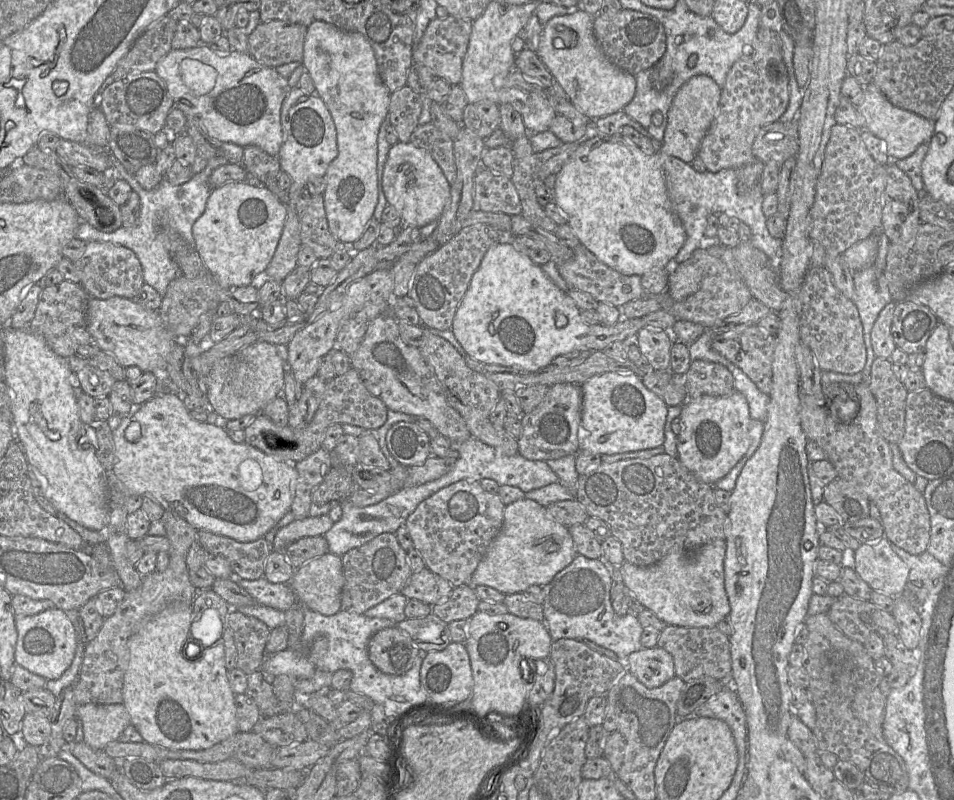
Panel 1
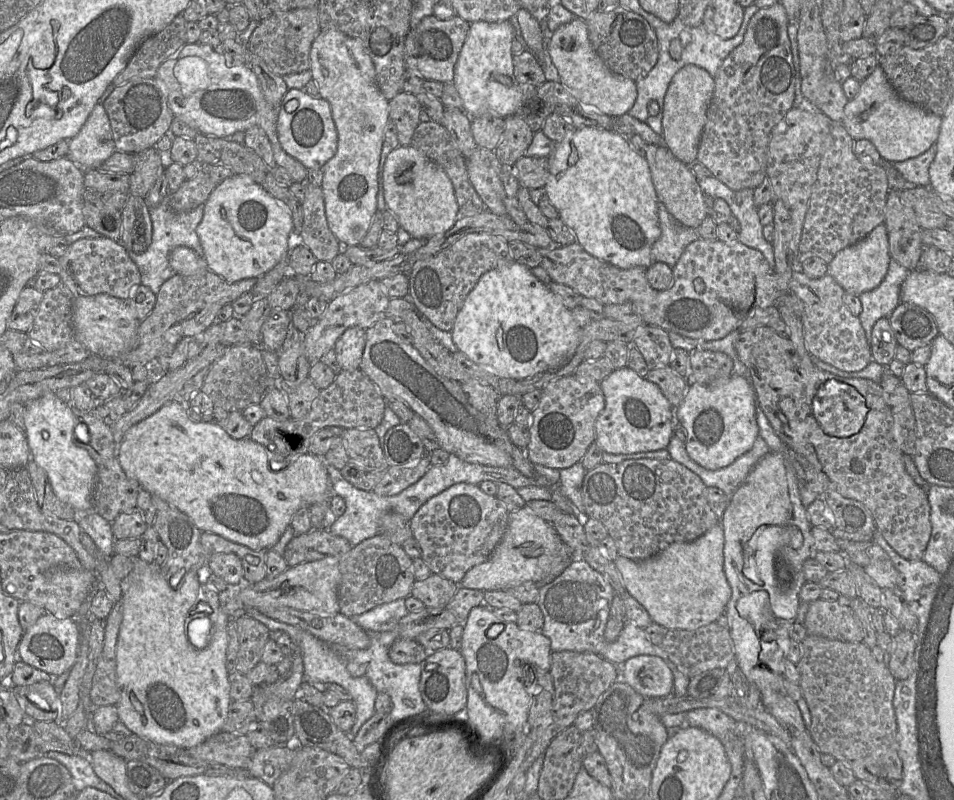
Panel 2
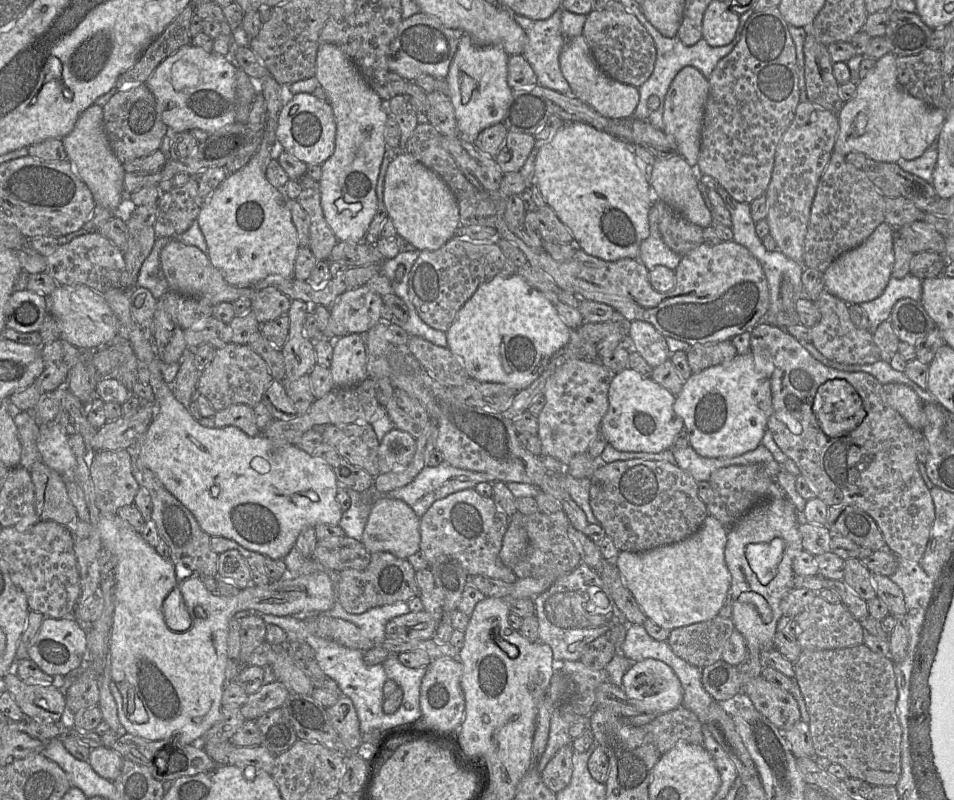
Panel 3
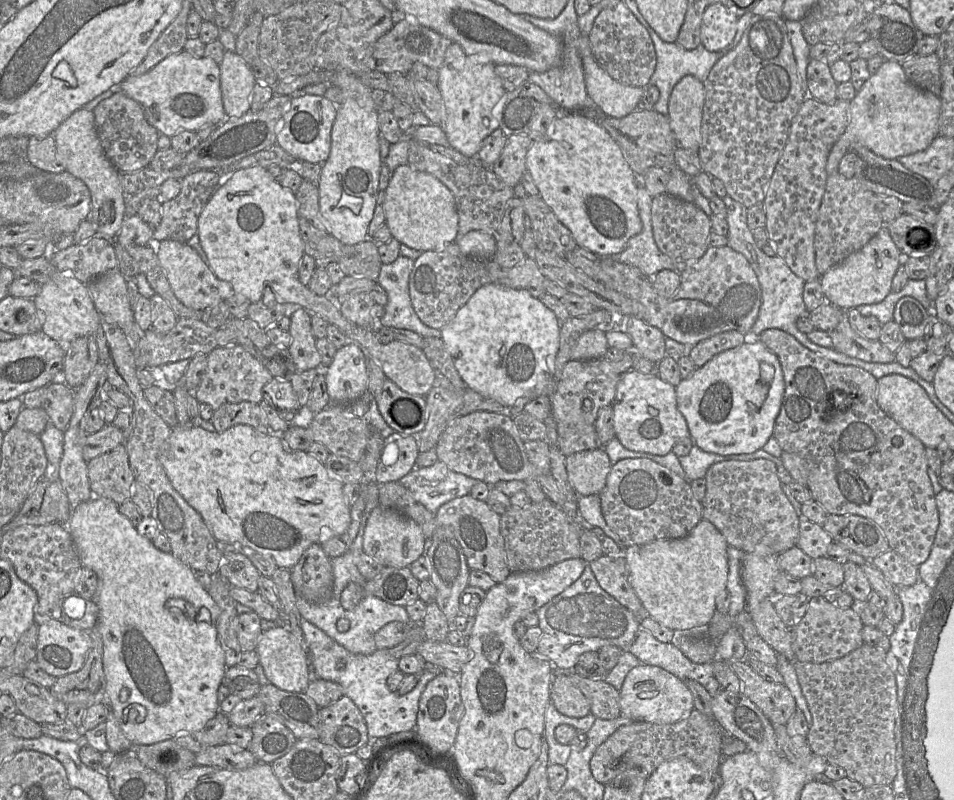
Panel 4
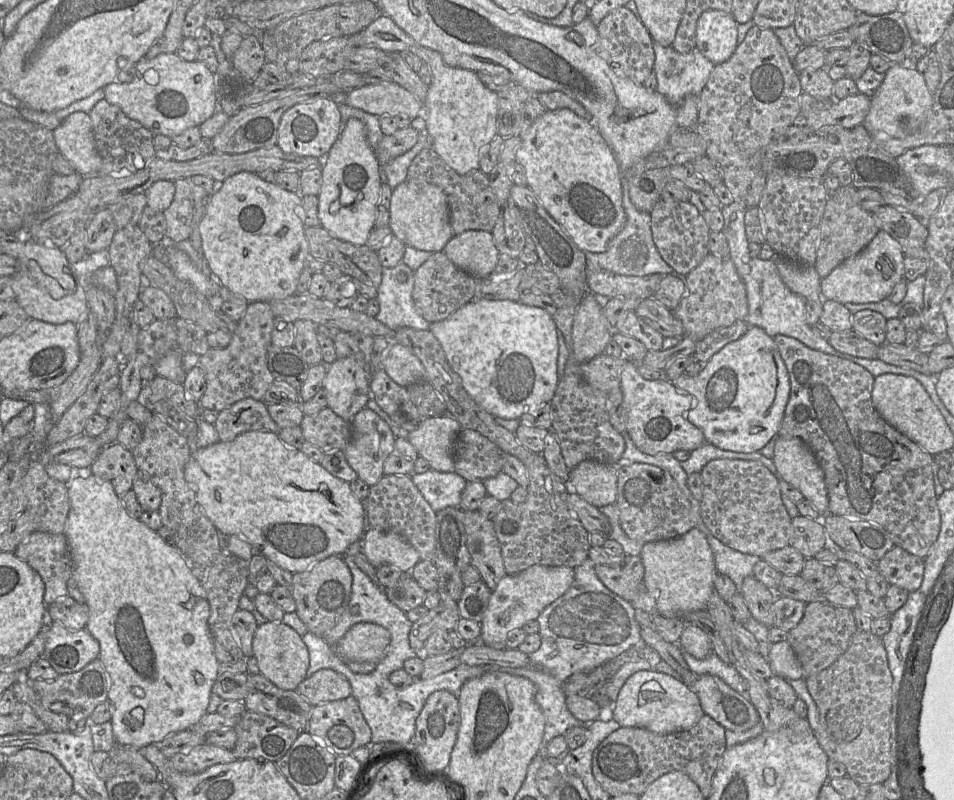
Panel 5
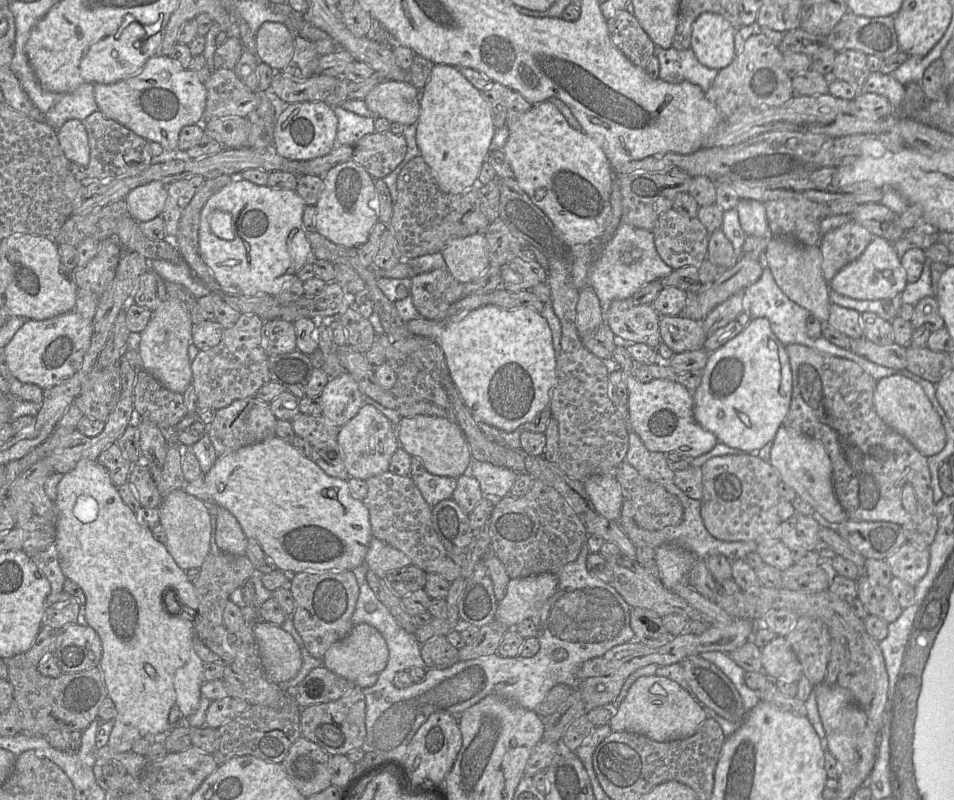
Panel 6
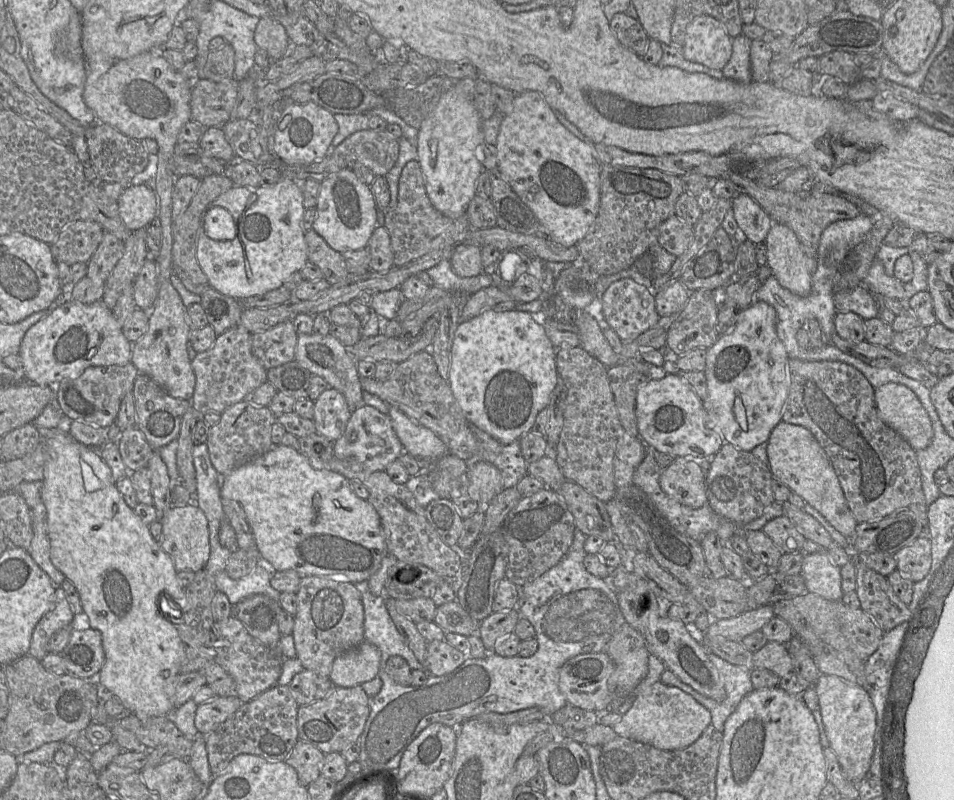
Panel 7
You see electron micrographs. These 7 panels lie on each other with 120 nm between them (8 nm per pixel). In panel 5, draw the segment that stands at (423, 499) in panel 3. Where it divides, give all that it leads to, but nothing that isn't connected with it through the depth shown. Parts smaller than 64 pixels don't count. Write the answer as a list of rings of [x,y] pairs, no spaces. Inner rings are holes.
[[[429,469],[421,474],[413,473],[411,479],[436,513],[447,507],[460,507],[467,481],[457,473]]]

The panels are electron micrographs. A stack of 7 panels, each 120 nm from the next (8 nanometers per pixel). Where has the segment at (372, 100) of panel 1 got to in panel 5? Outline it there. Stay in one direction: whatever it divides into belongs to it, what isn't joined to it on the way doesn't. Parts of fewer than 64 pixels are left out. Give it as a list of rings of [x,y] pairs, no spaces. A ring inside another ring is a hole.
[[[350,118],[327,154],[326,165],[322,168],[322,186],[317,196],[318,218],[321,226],[332,237],[356,246],[367,243],[370,233],[375,228],[377,207],[381,197],[380,168],[382,167],[376,158],[375,152],[367,141],[365,125],[357,118]]]

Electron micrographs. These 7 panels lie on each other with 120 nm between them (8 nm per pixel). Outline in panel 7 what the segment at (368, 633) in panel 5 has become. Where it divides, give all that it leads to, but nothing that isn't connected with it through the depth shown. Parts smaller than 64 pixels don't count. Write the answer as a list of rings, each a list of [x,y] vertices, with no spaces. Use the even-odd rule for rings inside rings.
[[[364,640],[334,660],[329,677],[336,687],[361,686],[378,676],[380,660],[379,648]]]

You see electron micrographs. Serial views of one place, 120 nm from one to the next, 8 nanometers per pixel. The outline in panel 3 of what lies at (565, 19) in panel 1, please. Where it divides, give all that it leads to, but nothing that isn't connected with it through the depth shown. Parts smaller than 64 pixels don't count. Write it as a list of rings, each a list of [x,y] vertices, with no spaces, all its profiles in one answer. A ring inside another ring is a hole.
[[[582,34],[567,39],[559,56],[559,64],[574,97],[610,119],[624,119],[633,116],[639,102],[638,88],[619,82],[607,75],[594,59]]]

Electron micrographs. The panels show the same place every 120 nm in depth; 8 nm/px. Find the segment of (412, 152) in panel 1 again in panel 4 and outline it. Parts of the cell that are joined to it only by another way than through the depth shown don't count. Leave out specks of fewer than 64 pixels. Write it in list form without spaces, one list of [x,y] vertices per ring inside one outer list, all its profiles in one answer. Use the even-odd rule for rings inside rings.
[[[408,163],[391,174],[385,190],[385,218],[393,238],[409,248],[439,251],[458,238],[458,214],[452,192],[436,177],[413,169]]]

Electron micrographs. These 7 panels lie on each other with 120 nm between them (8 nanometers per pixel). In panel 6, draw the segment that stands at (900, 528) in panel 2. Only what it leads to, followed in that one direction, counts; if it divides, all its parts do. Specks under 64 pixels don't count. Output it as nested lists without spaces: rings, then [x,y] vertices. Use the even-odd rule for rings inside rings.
[[[788,344],[785,348],[792,373],[792,397],[782,425],[823,443],[832,463],[834,492],[848,519],[898,524],[905,533],[907,543],[929,548],[935,538],[938,524],[928,457],[922,455],[906,438],[891,429],[878,416],[873,400],[877,381],[851,360],[819,352],[801,344]],[[905,484],[910,484],[916,495],[917,506],[914,512],[906,511],[902,505],[901,490]]]

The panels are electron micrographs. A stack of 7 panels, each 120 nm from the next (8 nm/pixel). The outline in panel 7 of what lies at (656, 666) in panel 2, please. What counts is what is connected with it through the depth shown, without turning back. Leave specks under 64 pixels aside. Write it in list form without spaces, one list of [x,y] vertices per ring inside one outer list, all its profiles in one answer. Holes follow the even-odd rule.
[[[654,683],[635,698],[622,719],[612,726],[617,735],[651,745],[660,750],[679,750],[694,743],[711,723],[708,709],[681,689]]]

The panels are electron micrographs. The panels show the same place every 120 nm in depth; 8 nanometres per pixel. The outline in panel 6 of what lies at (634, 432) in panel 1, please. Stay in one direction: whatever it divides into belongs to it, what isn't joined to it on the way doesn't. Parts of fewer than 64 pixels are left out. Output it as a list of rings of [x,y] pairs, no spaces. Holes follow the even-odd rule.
[[[617,344],[613,351],[613,359],[619,369],[626,375],[628,388],[629,422],[634,432],[642,440],[645,447],[651,452],[677,452],[684,458],[696,458],[709,451],[719,442],[715,434],[703,428],[694,418],[693,393],[678,381],[655,379],[648,383],[639,382],[634,376],[633,359],[627,351],[626,344]]]

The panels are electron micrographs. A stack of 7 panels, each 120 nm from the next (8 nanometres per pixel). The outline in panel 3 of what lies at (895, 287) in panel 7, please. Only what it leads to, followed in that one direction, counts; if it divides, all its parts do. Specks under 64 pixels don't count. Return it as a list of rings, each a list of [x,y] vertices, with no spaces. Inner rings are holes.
[[[884,221],[863,243],[837,257],[823,273],[825,289],[847,304],[859,305],[879,297],[892,276],[894,232]]]

